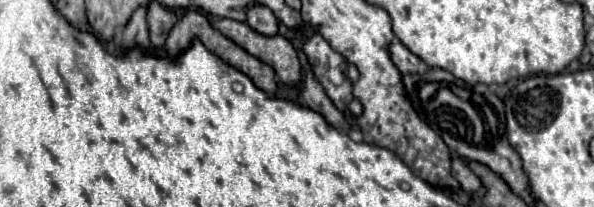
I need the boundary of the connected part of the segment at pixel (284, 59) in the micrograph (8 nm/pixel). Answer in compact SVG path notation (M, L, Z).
M212 19L212 27L224 33L228 39L238 43L242 49L246 49L250 55L258 57L262 63L274 67L276 75L288 83L288 85L298 85L302 79L302 67L296 55L296 49L292 43L282 37L266 37L250 29L246 23L232 21L232 19Z

